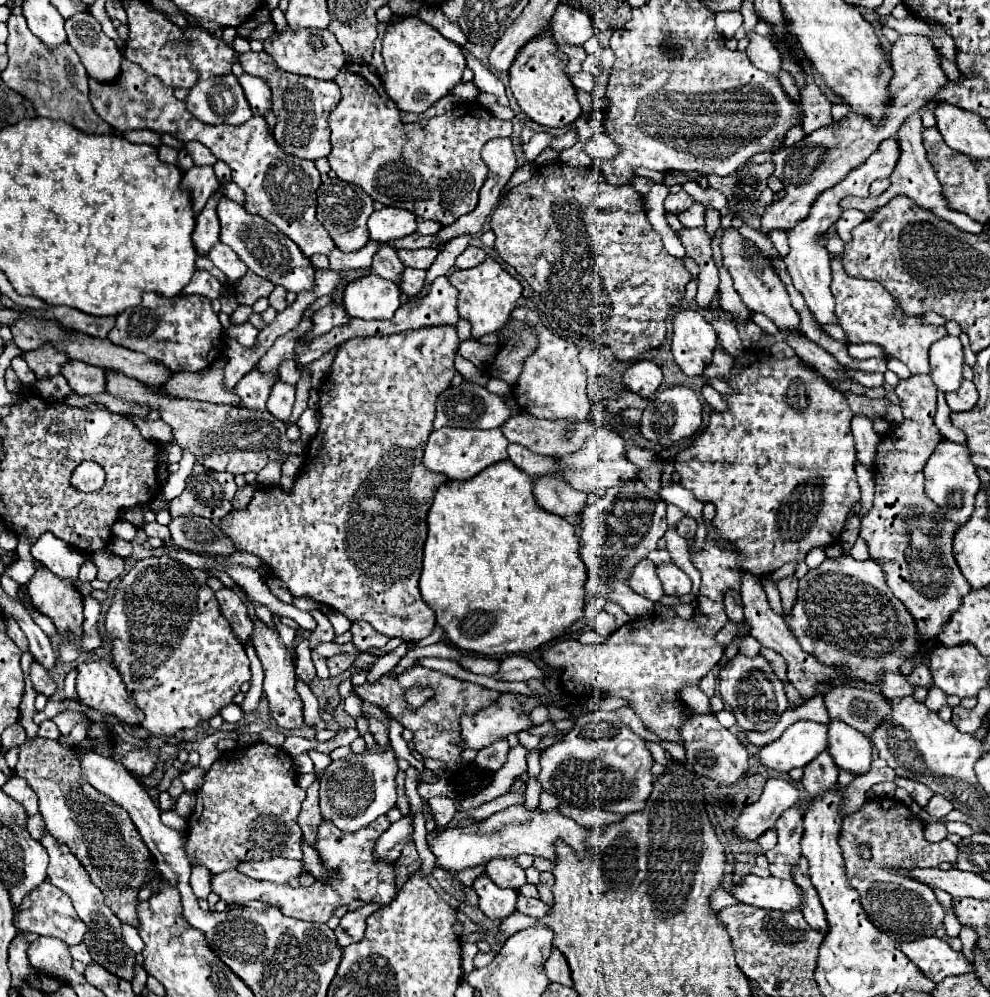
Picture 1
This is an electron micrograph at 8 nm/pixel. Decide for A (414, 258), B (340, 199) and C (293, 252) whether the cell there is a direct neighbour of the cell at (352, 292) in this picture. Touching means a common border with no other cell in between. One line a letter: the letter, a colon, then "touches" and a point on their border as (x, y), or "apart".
A: apart
B: apart
C: apart

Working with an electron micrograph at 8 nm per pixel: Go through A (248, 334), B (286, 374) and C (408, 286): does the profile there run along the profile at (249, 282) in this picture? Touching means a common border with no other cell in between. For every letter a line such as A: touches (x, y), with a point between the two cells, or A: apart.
A: apart
B: apart
C: apart

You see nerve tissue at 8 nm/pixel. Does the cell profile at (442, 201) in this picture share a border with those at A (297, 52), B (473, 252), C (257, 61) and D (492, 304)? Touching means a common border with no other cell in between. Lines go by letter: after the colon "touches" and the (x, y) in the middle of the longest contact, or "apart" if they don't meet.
A: touches (339, 70)
B: apart
C: touches (329, 114)
D: apart

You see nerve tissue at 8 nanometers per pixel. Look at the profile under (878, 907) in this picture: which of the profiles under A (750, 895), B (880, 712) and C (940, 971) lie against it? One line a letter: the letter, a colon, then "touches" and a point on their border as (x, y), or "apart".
A: apart
B: apart
C: touches (916, 939)

